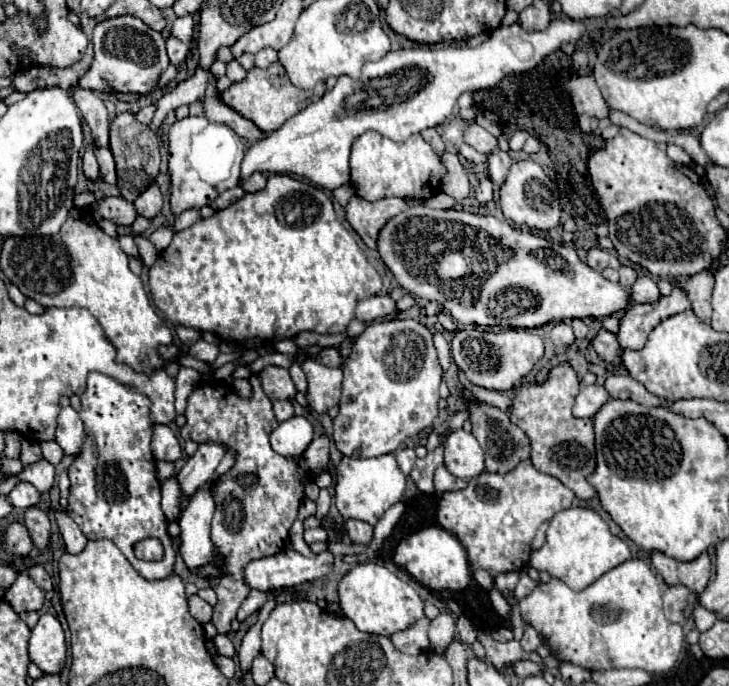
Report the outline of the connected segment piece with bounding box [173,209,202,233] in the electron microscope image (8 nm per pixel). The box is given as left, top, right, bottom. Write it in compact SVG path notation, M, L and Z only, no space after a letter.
M189 209L184 211L178 218L176 218L173 224L173 230L175 233L188 228L193 225L195 222L199 221L202 218L199 210Z

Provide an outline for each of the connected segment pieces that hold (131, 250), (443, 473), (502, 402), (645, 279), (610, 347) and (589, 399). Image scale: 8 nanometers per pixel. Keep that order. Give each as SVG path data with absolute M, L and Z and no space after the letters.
M119 234L117 240L119 240L119 246L123 248L125 254L129 254L129 256L139 256L137 246L135 246L135 240L133 240L131 236L123 236L123 234Z
M441 464L437 470L435 470L435 492L437 494L445 494L445 492L455 492L455 490L463 490L467 486L465 480L453 476L445 464Z
M458 369L458 377L461 384L463 384L467 390L471 390L481 402L493 404L493 406L497 406L497 408L501 408L501 410L509 410L509 408L513 406L515 390L511 390L511 392L489 392L489 390L485 390L485 388L481 388L481 386L473 386L460 369Z
M639 276L637 282L631 286L631 302L645 304L645 302L657 302L661 298L661 292L657 284L649 276Z
M605 328L597 330L597 334L593 336L591 344L593 344L595 352L597 352L599 356L603 356L607 362L613 362L613 364L617 364L617 362L619 362L619 356L617 356L617 354L619 354L617 336L615 336L615 334L611 334L609 330L605 330Z
M591 384L581 388L581 392L575 398L575 406L573 406L573 416L575 418L593 418L597 414L597 410L609 400L609 394L603 386Z

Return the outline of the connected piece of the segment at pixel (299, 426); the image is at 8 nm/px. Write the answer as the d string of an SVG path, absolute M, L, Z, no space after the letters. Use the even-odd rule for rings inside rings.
M293 416L273 430L273 450L287 458L299 458L315 436L315 426L305 416Z

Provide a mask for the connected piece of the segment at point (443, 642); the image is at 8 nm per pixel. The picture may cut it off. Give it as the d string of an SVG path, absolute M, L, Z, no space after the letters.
M441 613L429 624L429 642L431 650L437 654L445 654L447 646L455 638L456 622L450 614Z

